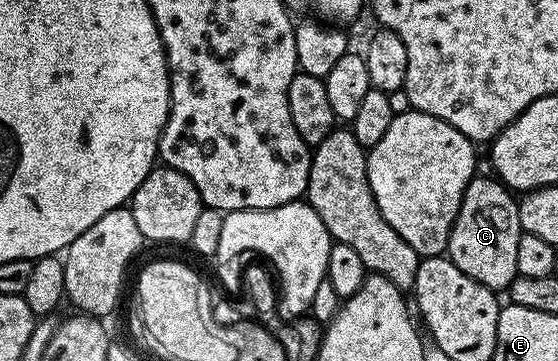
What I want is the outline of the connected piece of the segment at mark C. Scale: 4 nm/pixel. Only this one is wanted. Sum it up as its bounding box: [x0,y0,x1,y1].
[445,176,520,291]

